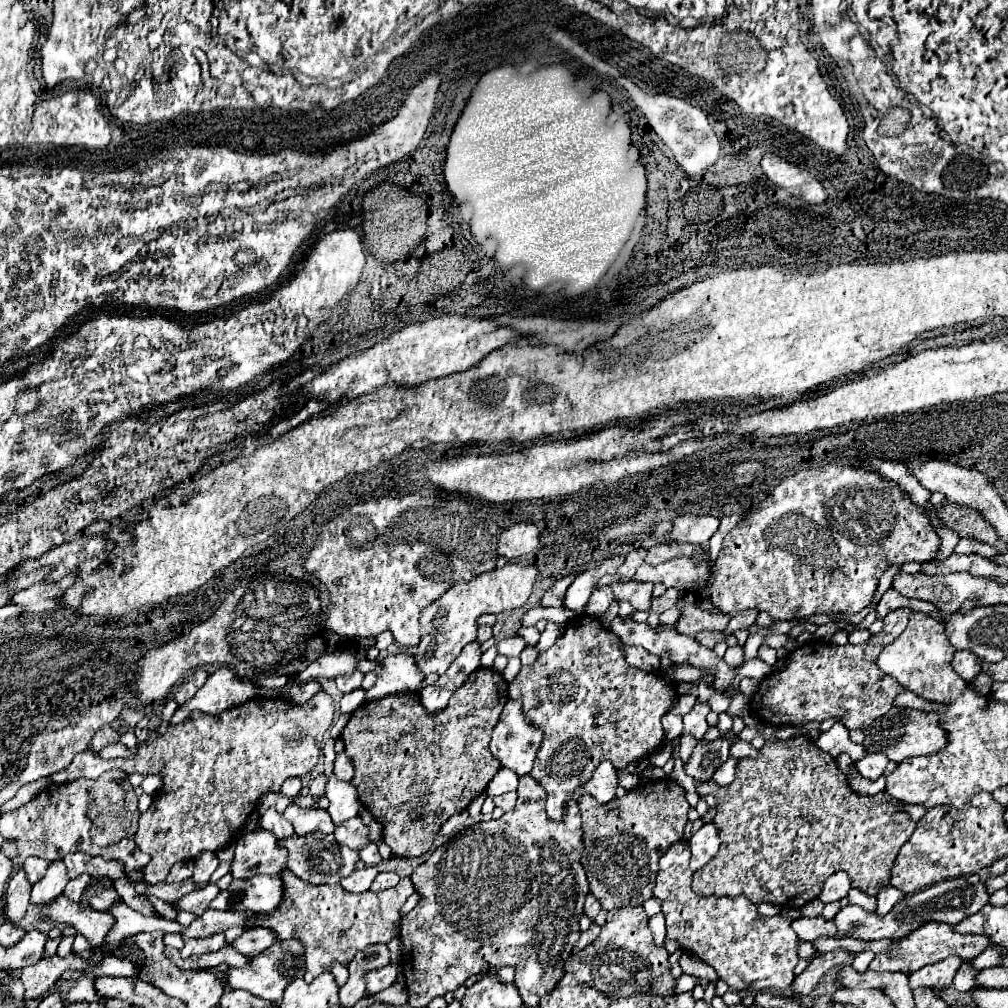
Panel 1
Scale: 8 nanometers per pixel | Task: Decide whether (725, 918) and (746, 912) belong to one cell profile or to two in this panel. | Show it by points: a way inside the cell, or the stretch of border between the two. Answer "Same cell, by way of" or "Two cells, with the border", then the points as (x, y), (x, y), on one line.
Same cell, by way of (735, 916)

